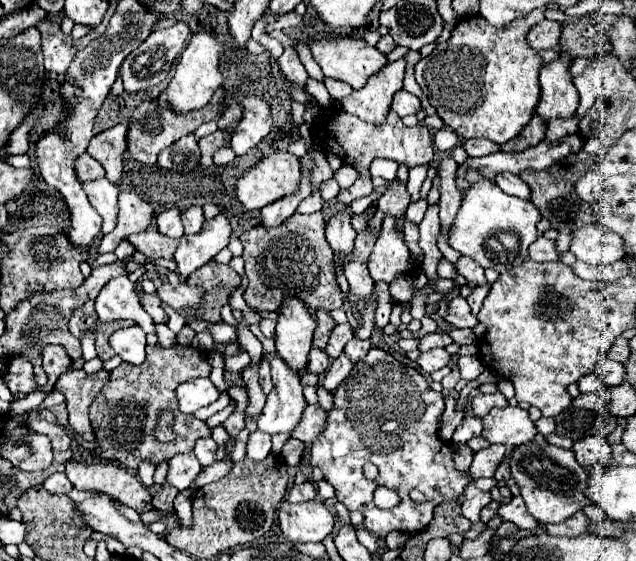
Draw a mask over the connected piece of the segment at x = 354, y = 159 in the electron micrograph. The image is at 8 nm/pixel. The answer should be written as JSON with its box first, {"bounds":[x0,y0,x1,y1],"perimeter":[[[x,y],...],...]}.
{"bounds":[313,106,433,204],"perimeter":[[[333,106],[333,110],[329,108],[327,112],[323,112],[323,122],[319,122],[319,128],[317,128],[313,142],[315,142],[315,148],[321,150],[325,156],[335,154],[345,164],[353,166],[359,174],[359,178],[353,182],[351,188],[339,190],[337,202],[341,202],[341,204],[351,204],[355,198],[371,194],[369,166],[375,158],[395,160],[397,164],[407,164],[407,168],[427,164],[433,158],[433,138],[431,138],[429,128],[423,126],[423,124],[409,128],[401,122],[401,118],[393,110],[389,110],[387,120],[383,124],[371,124],[371,122],[363,122],[361,118],[347,114],[341,108]]]}

